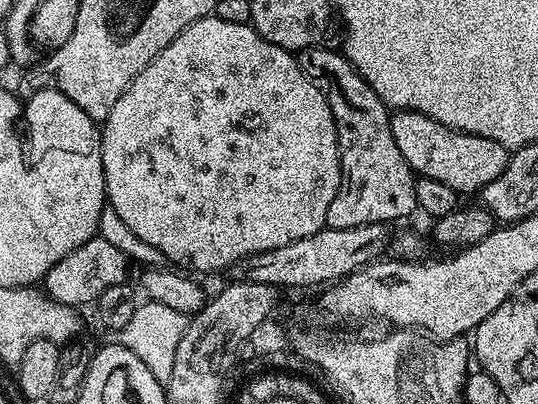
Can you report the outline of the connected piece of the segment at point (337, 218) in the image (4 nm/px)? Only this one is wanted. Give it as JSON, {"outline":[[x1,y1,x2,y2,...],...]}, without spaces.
{"outline":[[317,46,315,48,301,48,298,53,300,68,306,74,306,78,310,78,310,82,319,84,326,89,328,105,332,111,334,118,334,126,336,127,336,140,340,143,342,149,340,154,340,185,338,186,338,194,334,194,334,202,330,202,330,210,326,210,326,225,329,228,357,228,360,224,383,224,387,225,388,220,400,220,403,216,408,216,411,212,417,211,416,207,416,176,412,168,406,162,406,158,402,158,402,150,398,150,397,144,394,142,394,134,392,133,392,117,388,105,382,102,382,98,378,98,378,94,374,94,374,90,362,78,362,74,358,74,358,70,346,57,343,51,336,52,329,46]]}

